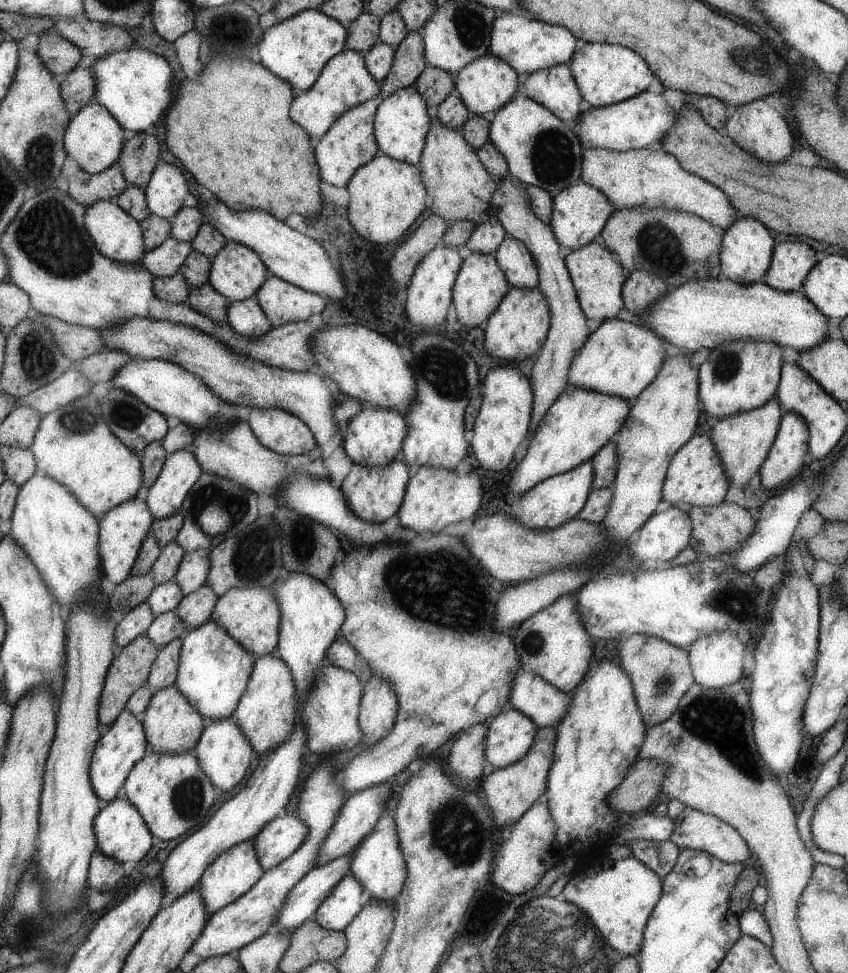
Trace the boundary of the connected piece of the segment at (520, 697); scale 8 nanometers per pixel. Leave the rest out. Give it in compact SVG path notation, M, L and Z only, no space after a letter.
M519 671L510 696L509 707L531 718L539 729L559 724L573 704L573 694L552 686L541 675Z

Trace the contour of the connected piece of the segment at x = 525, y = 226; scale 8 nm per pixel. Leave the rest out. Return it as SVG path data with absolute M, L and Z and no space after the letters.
M506 176L501 181L499 188L501 194L498 195L499 203L495 220L504 226L508 236L523 242L531 251L532 258L535 259L539 269L537 288L543 293L551 309L550 332L547 334L547 340L540 356L536 358L532 370L530 370L530 378L535 391L535 408L531 422L531 434L533 435L551 406L569 387L569 371L573 359L592 333L590 328L585 325L587 315L579 302L578 292L575 290L574 282L572 282L566 260L562 259L558 253L560 250L559 241L551 226L541 220L531 209L529 196L525 193L526 190L523 186L524 184L512 180L510 176Z

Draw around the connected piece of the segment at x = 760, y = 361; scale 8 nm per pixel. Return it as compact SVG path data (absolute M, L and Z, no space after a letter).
M731 341L714 349L706 362L700 365L699 395L703 402L704 412L709 419L721 420L734 417L735 414L759 409L774 398L780 378L782 354L778 345L758 341Z

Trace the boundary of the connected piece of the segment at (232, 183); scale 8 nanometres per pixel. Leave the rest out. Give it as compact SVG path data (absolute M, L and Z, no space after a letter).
M229 56L212 57L212 62L204 68L204 72L200 74L198 82L190 82L190 80L182 80L180 82L179 97L176 98L176 106L172 106L172 114L168 113L166 117L166 144L168 150L182 162L184 168L194 176L194 183L198 191L206 192L213 195L226 206L231 207L233 211L264 210L268 214L276 214L276 218L286 220L286 216L298 212L306 218L309 223L316 223L314 220L320 214L322 208L322 196L320 196L320 178L318 178L318 167L314 160L314 151L310 146L310 138L308 138L307 130L290 120L291 108L290 102L295 100L292 85L281 79L279 76L272 74L267 67L254 59L232 58Z

